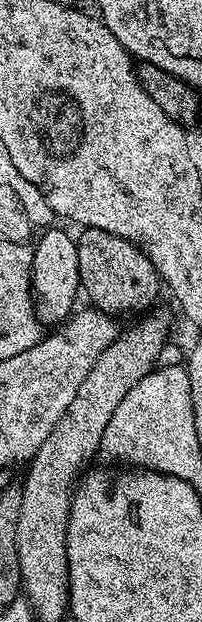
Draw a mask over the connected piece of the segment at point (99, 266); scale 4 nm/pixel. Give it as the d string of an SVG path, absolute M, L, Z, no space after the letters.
M82 228L79 233L76 236L79 282L84 296L86 292L90 299L87 301L115 318L122 318L125 312L144 311L158 296L160 277L141 247L123 236L108 234L108 230Z

